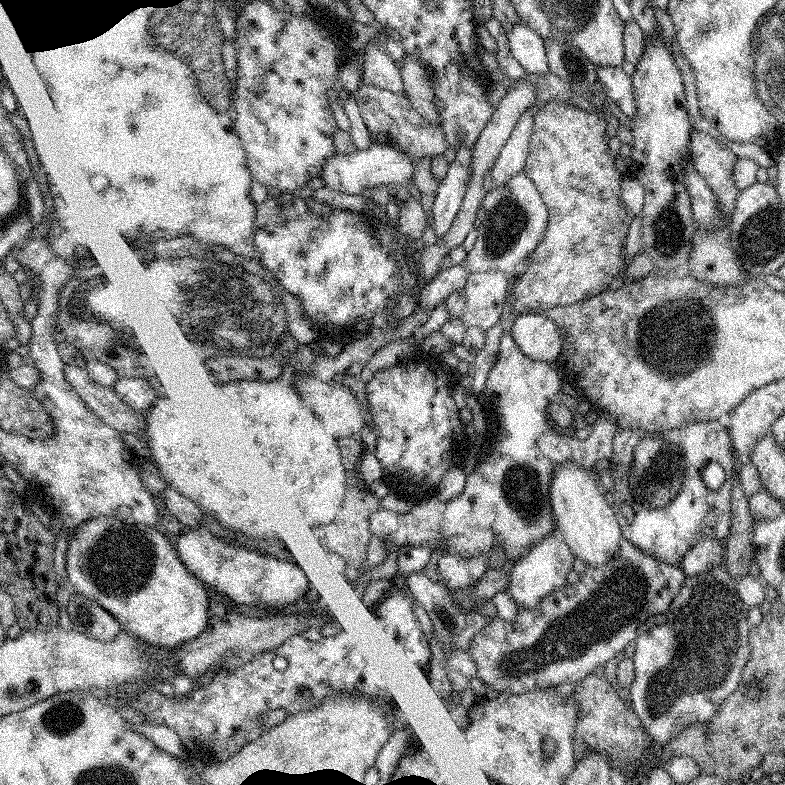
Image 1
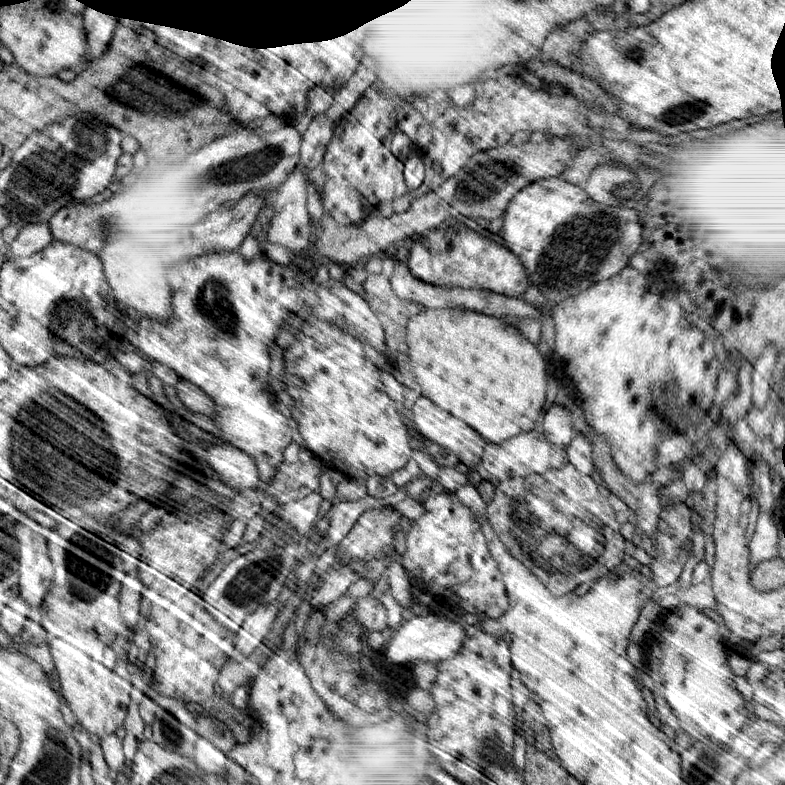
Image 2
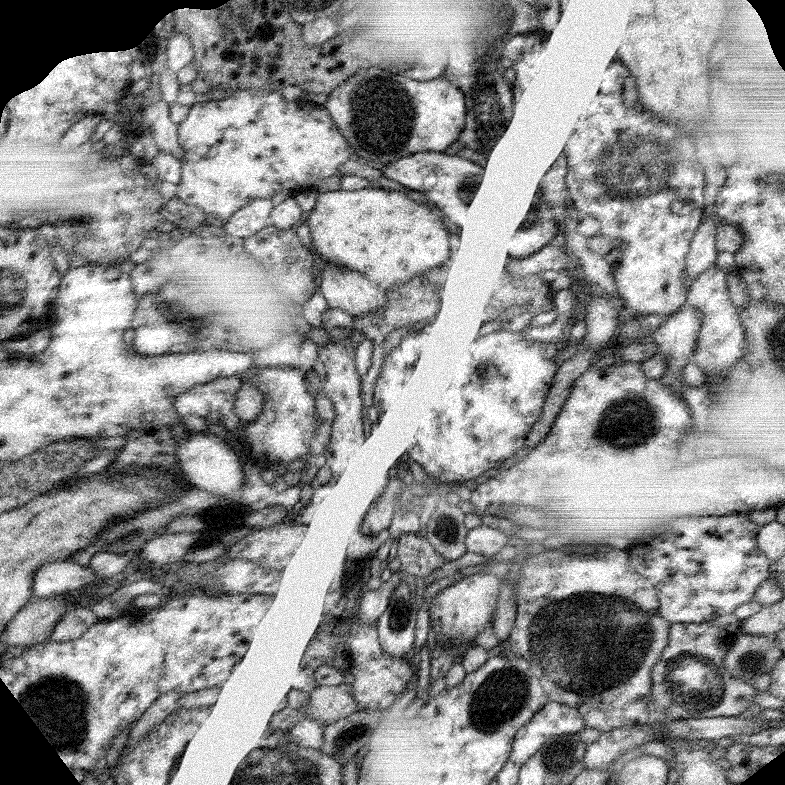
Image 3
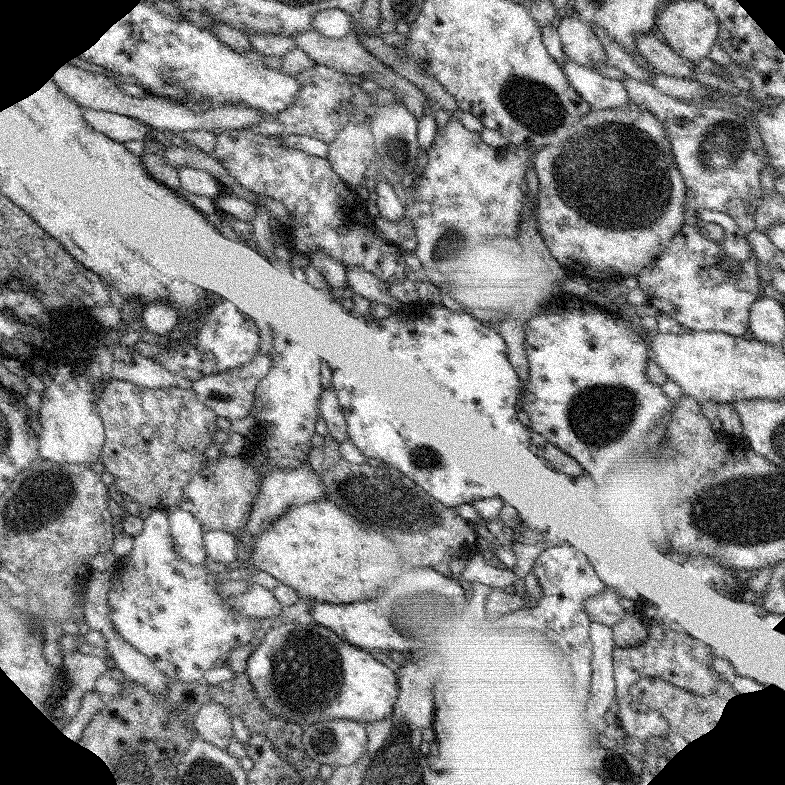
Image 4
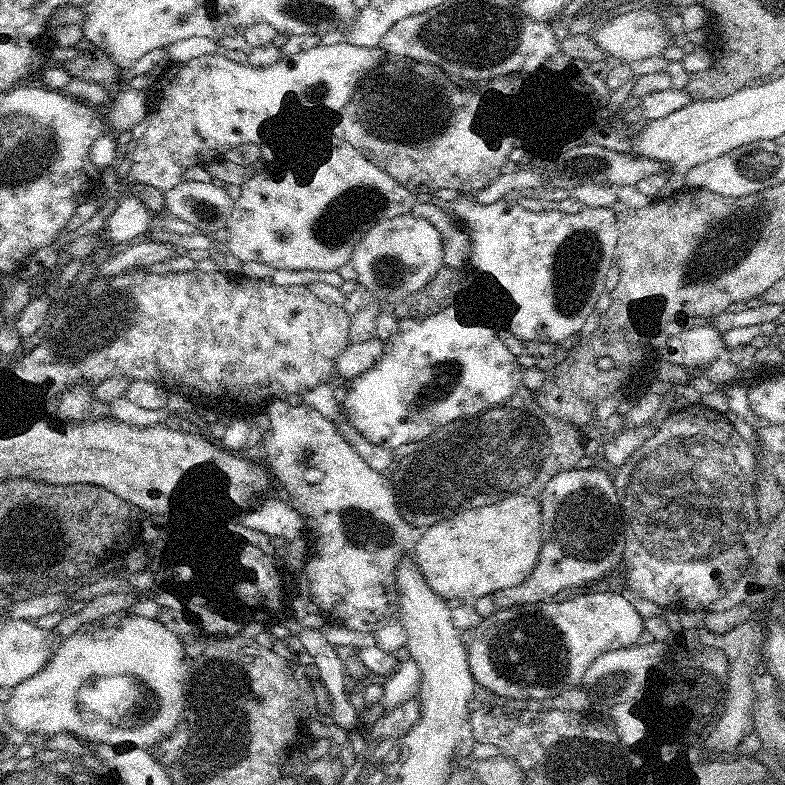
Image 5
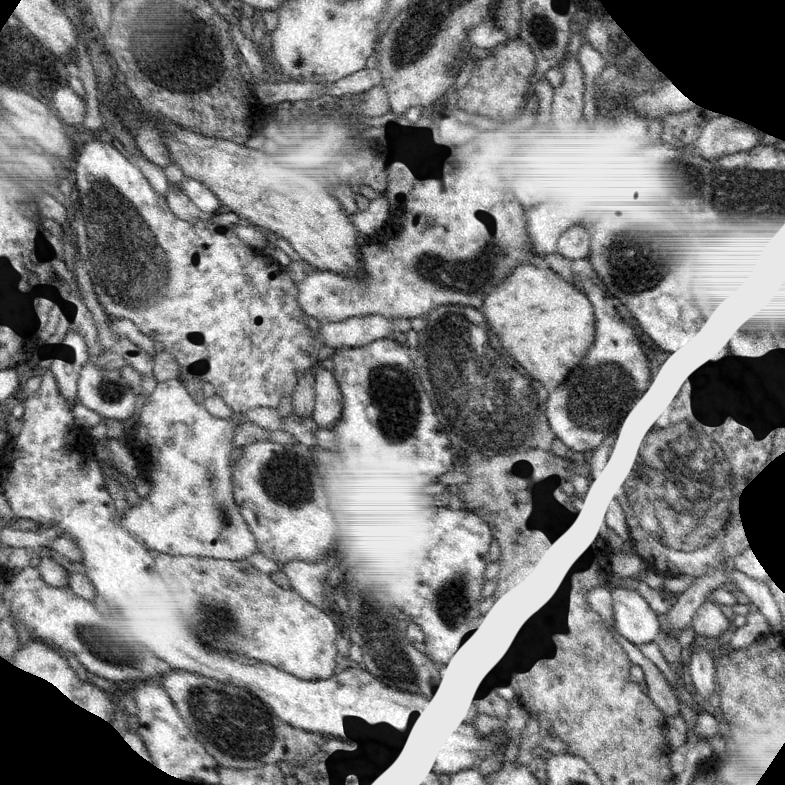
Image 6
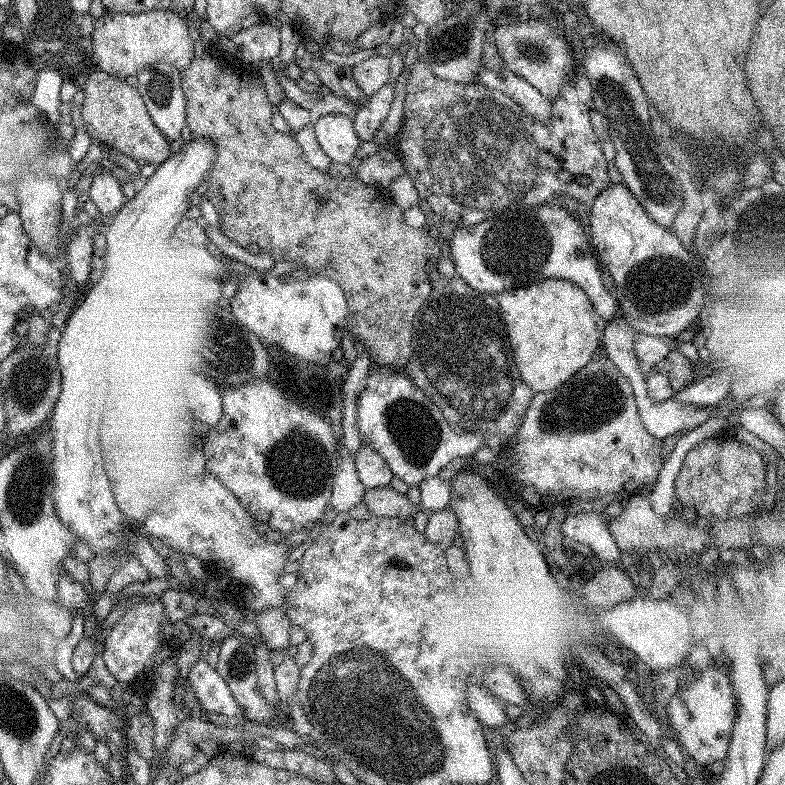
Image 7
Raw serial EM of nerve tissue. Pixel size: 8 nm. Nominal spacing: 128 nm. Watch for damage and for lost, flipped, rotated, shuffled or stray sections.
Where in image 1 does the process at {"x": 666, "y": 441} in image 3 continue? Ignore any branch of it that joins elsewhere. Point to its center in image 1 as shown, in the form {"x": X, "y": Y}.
{"x": 506, "y": 500}

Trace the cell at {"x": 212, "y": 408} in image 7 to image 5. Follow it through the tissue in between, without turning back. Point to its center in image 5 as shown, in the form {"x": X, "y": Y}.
{"x": 454, "y": 231}

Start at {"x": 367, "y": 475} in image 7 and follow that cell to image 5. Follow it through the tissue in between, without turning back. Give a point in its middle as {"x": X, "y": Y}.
{"x": 357, "y": 358}

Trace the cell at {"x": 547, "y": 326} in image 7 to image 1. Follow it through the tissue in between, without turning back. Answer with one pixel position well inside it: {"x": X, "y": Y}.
{"x": 268, "y": 451}

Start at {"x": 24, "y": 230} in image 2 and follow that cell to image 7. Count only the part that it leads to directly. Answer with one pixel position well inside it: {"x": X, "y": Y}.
{"x": 105, "y": 192}

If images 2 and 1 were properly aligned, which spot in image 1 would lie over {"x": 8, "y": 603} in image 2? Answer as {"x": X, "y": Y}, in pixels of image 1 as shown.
{"x": 741, "y": 196}

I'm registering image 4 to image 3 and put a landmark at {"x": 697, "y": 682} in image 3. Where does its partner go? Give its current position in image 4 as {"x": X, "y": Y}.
{"x": 724, "y": 148}

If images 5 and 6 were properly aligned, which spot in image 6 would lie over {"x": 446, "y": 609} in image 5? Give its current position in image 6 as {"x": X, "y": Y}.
{"x": 545, "y": 248}

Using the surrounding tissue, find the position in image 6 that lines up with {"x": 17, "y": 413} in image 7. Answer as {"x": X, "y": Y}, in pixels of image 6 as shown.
{"x": 200, "y": 712}

